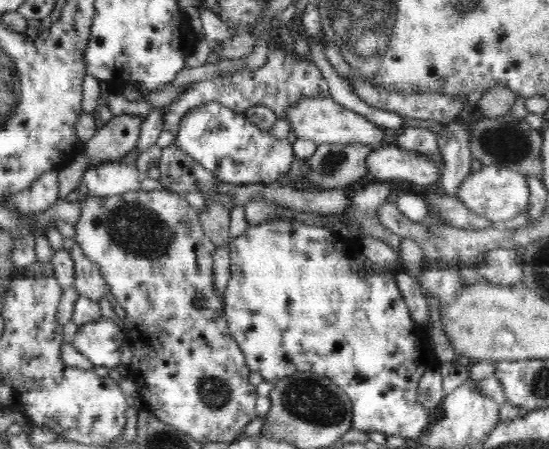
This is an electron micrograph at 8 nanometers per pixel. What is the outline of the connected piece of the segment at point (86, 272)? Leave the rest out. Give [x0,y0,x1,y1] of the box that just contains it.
[68,241,109,301]

